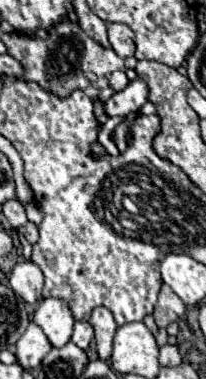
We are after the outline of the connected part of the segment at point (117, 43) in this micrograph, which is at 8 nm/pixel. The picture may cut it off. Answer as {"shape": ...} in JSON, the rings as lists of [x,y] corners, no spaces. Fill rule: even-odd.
{"shape":[[[109,23],[109,43],[119,57],[129,57],[135,53],[133,31],[123,23]]]}

